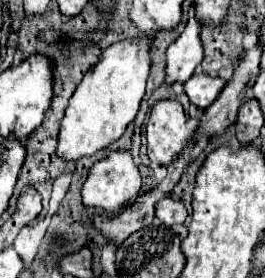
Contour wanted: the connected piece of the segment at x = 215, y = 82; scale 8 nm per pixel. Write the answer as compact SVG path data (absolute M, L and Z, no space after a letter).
M195 73L187 83L185 83L185 93L189 95L189 101L195 103L199 109L209 107L219 93L225 87L225 79L219 77L211 77L207 73Z

